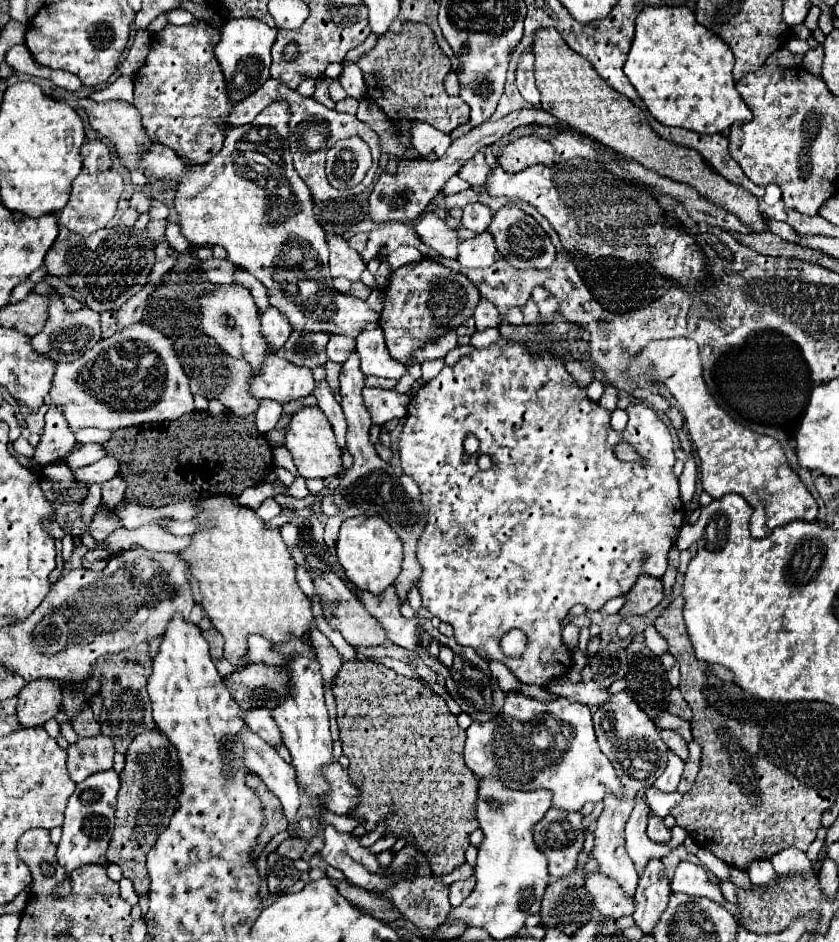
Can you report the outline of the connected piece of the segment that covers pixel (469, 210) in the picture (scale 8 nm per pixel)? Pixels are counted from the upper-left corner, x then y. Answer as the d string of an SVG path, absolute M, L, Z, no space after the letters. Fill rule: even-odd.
M469 203L463 209L461 223L465 229L483 233L489 227L489 221L492 221L491 210L482 203ZM471 221L471 223L469 223Z

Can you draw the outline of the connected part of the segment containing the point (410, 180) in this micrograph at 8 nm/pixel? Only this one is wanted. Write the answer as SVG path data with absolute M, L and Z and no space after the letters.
M521 109L521 111L513 111L509 113L507 117L499 119L499 121L485 121L483 125L471 129L465 137L453 141L453 145L449 147L449 151L439 157L437 161L425 161L425 159L419 159L419 161L403 161L399 163L399 173L397 175L389 175L389 173L383 173L375 187L373 187L373 193L369 197L369 215L375 223L387 223L387 221L403 221L403 223L409 223L409 221L415 221L419 219L427 205L431 203L431 199L443 189L445 181L453 175L457 175L457 171L463 167L463 163L473 157L475 153L479 153L481 149L485 149L487 145L493 145L495 141L499 141L503 135L507 135L509 131L513 131L515 127L519 125L547 125L547 127L553 127L553 129L563 129L563 125L549 113L545 111L537 111L537 109Z

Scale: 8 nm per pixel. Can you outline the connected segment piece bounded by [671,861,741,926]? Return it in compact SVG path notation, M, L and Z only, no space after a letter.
M689 861L679 863L679 867L675 871L675 877L671 881L671 891L687 893L687 895L693 895L693 897L713 899L713 901L723 905L734 916L738 925L741 925L737 906L725 901L723 895L721 895L721 889L717 887L717 883L709 877L709 873L701 865L693 865Z

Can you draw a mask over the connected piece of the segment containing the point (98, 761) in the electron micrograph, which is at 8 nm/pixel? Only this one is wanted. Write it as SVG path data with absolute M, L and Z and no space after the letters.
M105 735L97 737L83 737L77 743L73 743L69 749L69 759L67 759L67 769L69 775L75 783L81 783L93 773L105 771L113 767L113 739Z

